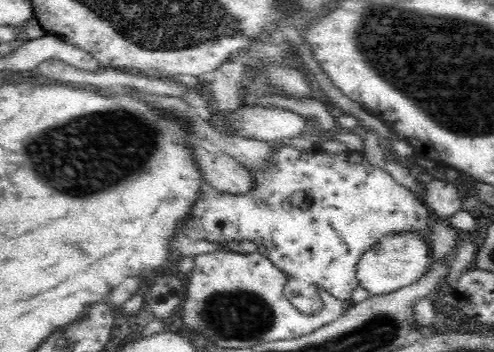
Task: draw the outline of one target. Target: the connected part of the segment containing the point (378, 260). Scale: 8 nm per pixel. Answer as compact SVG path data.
M400 232L384 236L379 244L368 250L356 265L359 286L371 294L394 292L418 282L418 278L430 269L430 245L428 237L418 232Z

